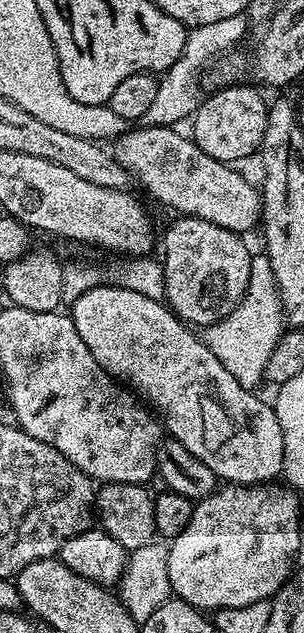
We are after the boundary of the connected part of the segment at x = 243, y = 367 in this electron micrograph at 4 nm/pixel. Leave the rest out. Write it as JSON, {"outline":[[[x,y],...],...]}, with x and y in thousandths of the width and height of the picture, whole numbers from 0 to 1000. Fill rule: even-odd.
{"outline":[[[868,403],[832,406],[826,434],[806,455],[806,464],[789,479],[707,512],[671,521],[674,547],[773,592],[773,599],[803,615],[832,615],[862,607],[878,567],[891,567],[891,555],[905,555],[905,542],[918,542],[928,526],[944,518],[944,509],[924,491],[918,460],[905,453],[905,431],[891,428],[885,408]]]}

